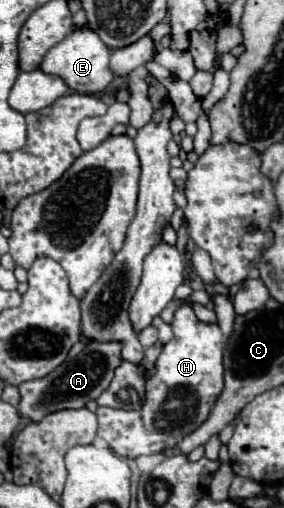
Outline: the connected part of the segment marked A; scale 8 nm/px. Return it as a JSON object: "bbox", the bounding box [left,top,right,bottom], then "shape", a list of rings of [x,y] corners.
{"bbox":[18,342,122,422],"shape":[[[90,342],[76,358],[68,360],[66,364],[52,370],[46,378],[22,382],[20,390],[20,404],[18,414],[32,422],[40,422],[44,416],[58,412],[58,410],[78,410],[84,408],[90,400],[96,400],[112,382],[114,370],[122,364],[122,342]]]}

